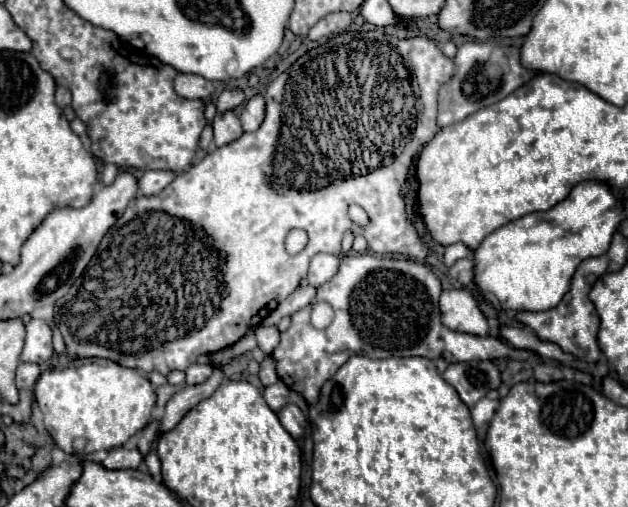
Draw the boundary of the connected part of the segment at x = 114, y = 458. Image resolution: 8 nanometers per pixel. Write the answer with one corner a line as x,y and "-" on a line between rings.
126,447
110,449
108,457
102,461
102,465
106,469
138,469
140,463
142,463
140,451
138,449
126,449

